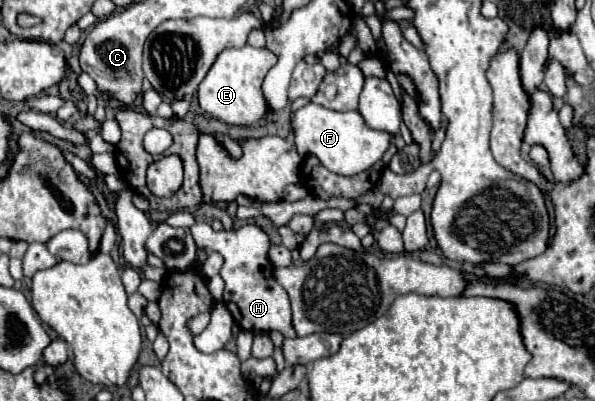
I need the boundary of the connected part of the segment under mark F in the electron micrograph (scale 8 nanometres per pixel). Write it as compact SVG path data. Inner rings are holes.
M308 103L298 109L290 121L290 133L300 155L314 155L328 171L338 175L358 175L370 169L382 159L384 151L390 147L392 137L386 131L374 131L366 127L358 111L332 111L316 103Z

